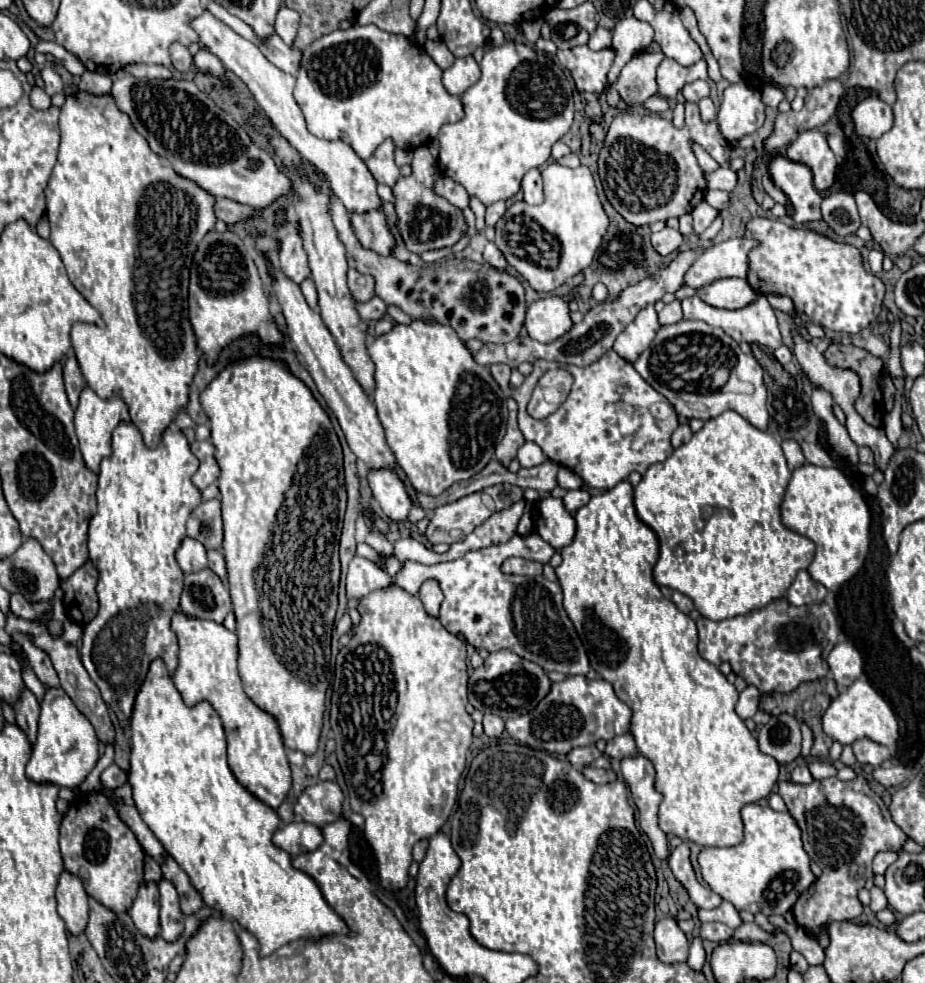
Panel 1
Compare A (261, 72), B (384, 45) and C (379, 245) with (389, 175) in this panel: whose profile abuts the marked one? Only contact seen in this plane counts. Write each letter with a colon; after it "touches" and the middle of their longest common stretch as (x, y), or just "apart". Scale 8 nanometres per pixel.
A: touches (370, 172)
B: touches (381, 143)
C: apart

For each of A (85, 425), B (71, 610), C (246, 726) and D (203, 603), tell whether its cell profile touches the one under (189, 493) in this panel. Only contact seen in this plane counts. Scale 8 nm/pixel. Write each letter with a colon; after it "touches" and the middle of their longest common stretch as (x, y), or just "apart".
A: touches (111, 443)
B: touches (95, 591)
C: touches (176, 639)
D: touches (181, 591)

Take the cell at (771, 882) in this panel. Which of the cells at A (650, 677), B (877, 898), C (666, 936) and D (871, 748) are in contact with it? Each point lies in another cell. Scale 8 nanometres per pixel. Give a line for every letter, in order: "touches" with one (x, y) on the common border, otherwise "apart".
A: touches (743, 828)
B: apart
C: apart
D: apart

